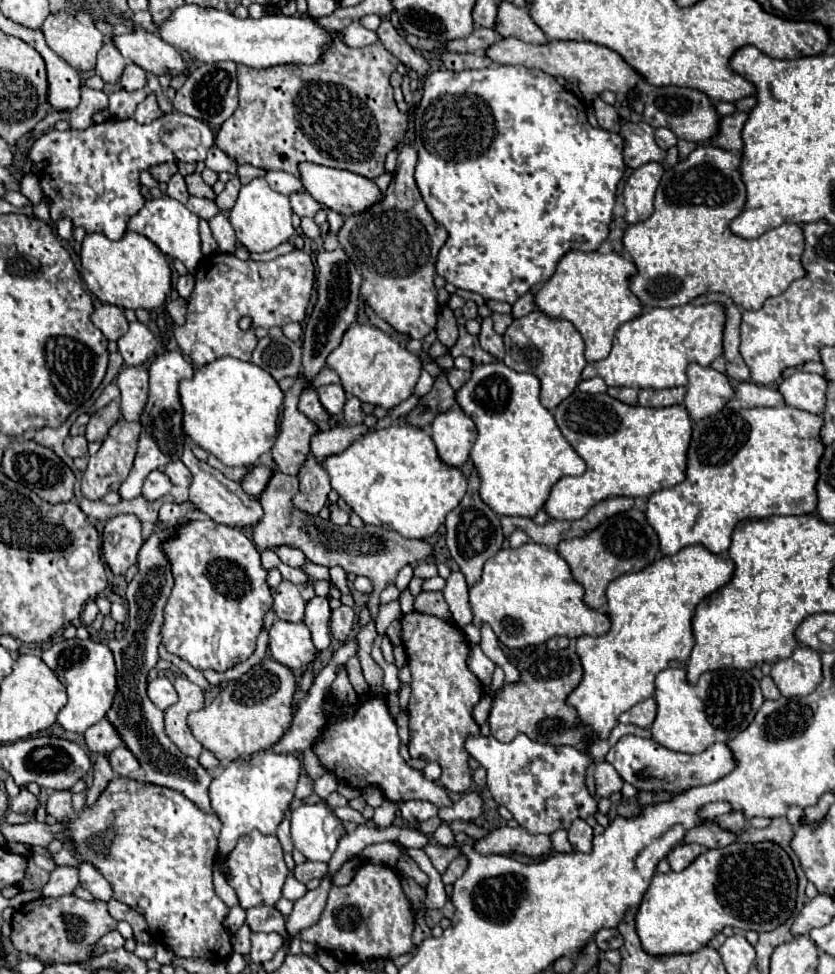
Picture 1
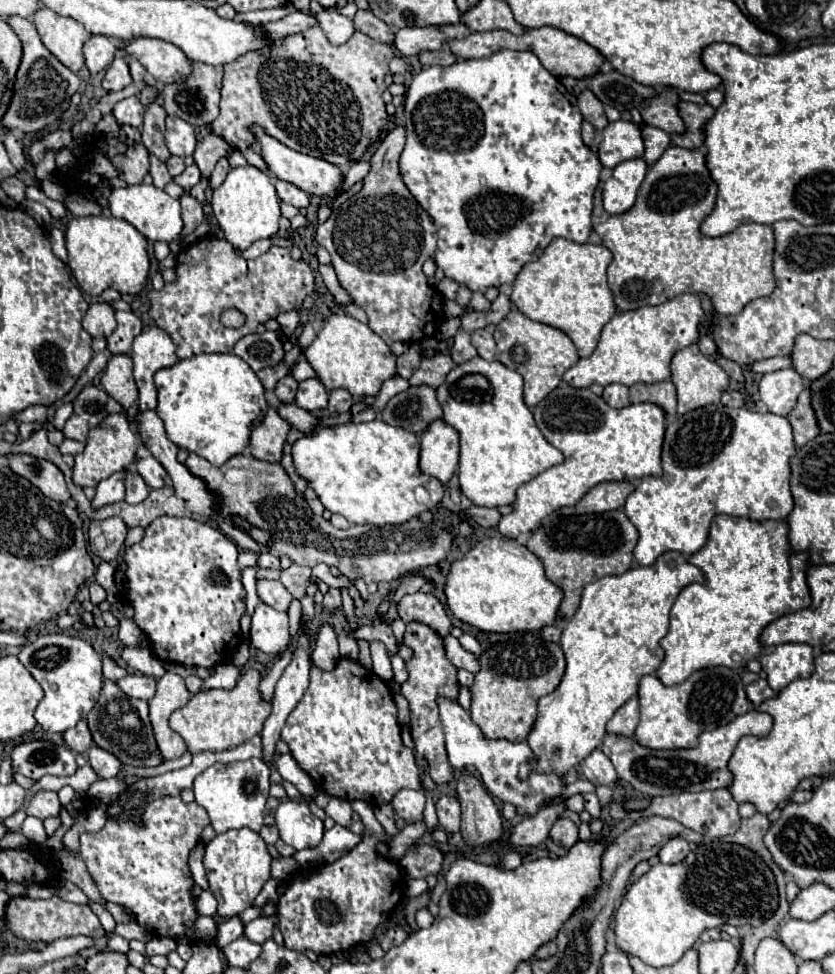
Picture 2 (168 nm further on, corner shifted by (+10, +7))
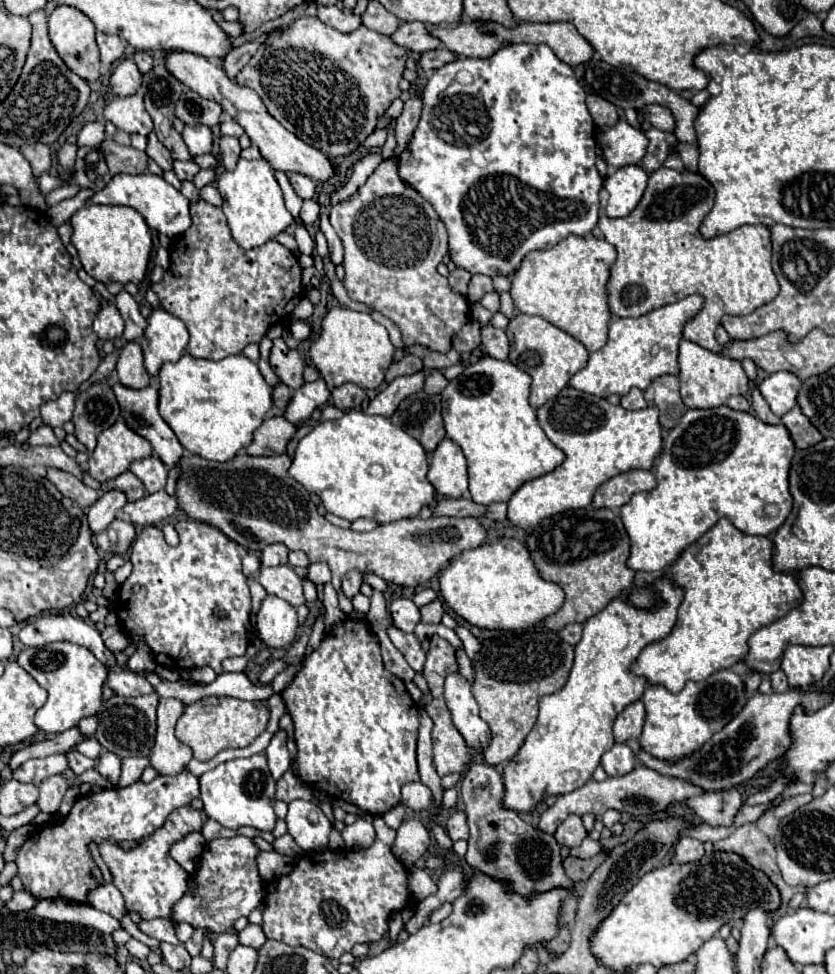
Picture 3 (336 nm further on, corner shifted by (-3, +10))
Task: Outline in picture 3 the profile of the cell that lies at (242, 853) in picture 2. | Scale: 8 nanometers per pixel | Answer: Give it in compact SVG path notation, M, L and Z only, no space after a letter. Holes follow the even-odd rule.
M246 836L234 838L216 838L208 842L200 854L198 868L190 874L190 884L194 886L194 894L186 890L186 894L174 904L170 920L174 924L186 922L192 928L202 928L206 932L226 932L240 916L248 916L260 902L264 894L264 884L258 874L256 854L260 850Z

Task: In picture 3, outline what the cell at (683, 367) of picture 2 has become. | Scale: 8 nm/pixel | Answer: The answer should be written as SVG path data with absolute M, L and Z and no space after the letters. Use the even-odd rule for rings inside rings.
M690 340L680 342L678 350L678 366L680 366L680 396L688 408L716 408L726 404L730 396L748 392L748 376L738 360L732 360L722 354L714 354Z

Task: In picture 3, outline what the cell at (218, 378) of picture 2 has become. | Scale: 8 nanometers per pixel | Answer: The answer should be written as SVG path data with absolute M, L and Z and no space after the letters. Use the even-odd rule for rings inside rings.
M182 354L178 362L166 362L158 372L158 410L164 422L172 428L178 442L192 454L206 460L226 462L236 456L240 448L250 444L254 430L264 422L266 412L272 408L272 388L262 378L258 366L244 354L228 356L218 362L200 360L190 354Z

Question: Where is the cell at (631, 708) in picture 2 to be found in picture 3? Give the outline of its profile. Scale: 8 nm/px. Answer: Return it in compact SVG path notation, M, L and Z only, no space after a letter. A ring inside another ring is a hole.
M640 700L626 706L618 714L618 718L614 722L614 738L616 738L616 742L626 742L630 738L638 738L642 734L644 718L646 718L646 710L644 710Z

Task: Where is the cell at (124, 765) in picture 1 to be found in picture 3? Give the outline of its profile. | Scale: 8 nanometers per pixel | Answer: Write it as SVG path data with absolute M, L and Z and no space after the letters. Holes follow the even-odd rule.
M102 752L100 758L98 758L98 764L96 764L96 770L106 780L116 784L118 778L120 778L120 758L116 754L112 754L112 752Z

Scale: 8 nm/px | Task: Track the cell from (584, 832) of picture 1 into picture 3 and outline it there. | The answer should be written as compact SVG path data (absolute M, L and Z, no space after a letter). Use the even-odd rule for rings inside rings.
M570 814L570 816L558 826L558 830L554 832L554 836L556 836L556 842L558 842L558 844L568 846L568 848L576 848L576 846L582 844L582 840L584 840L588 834L586 834L586 830L584 830L584 826L582 826L580 816Z

